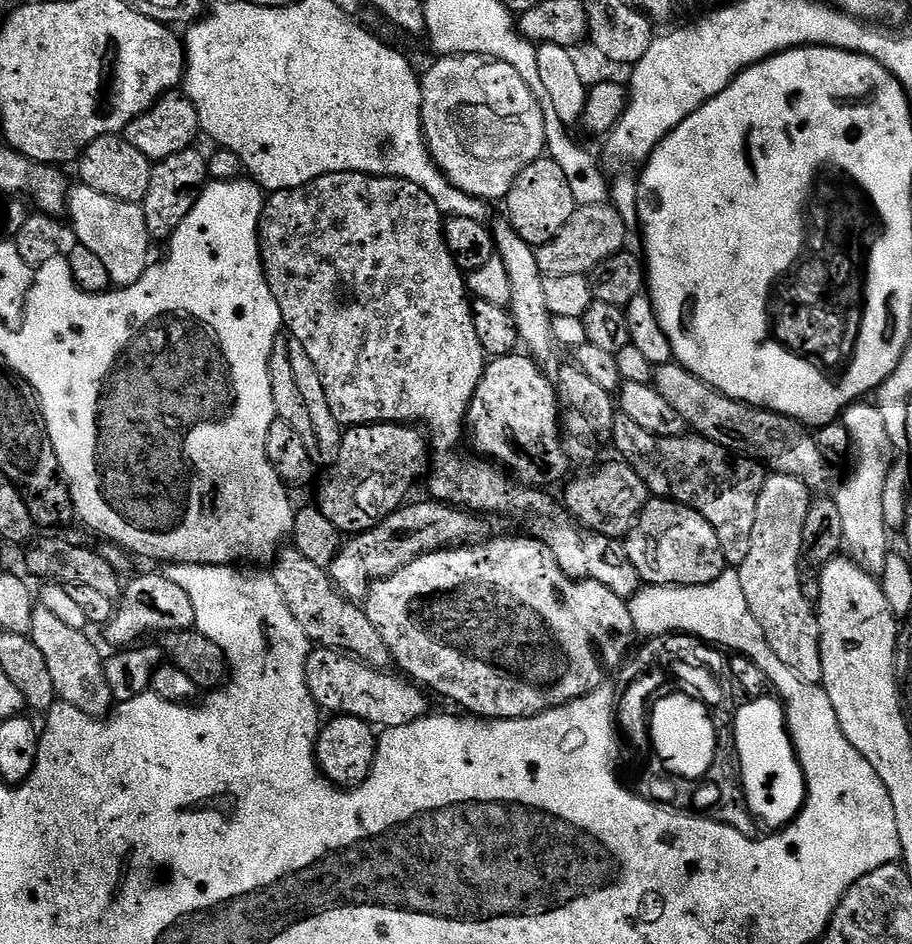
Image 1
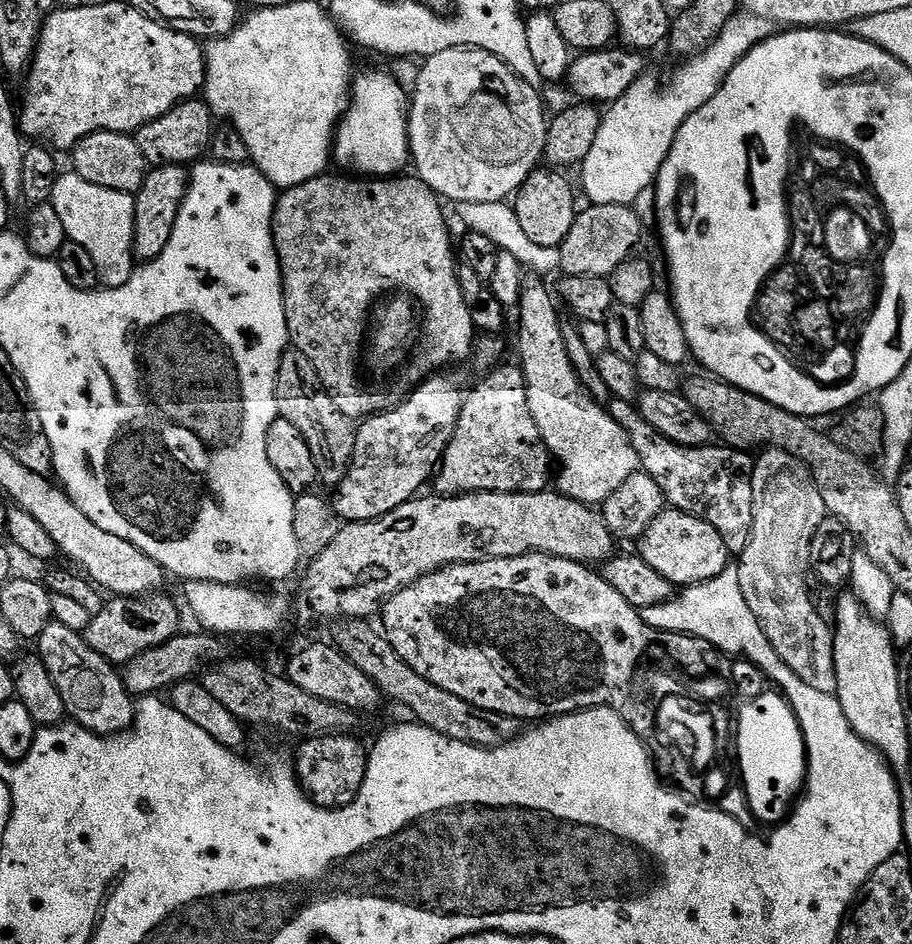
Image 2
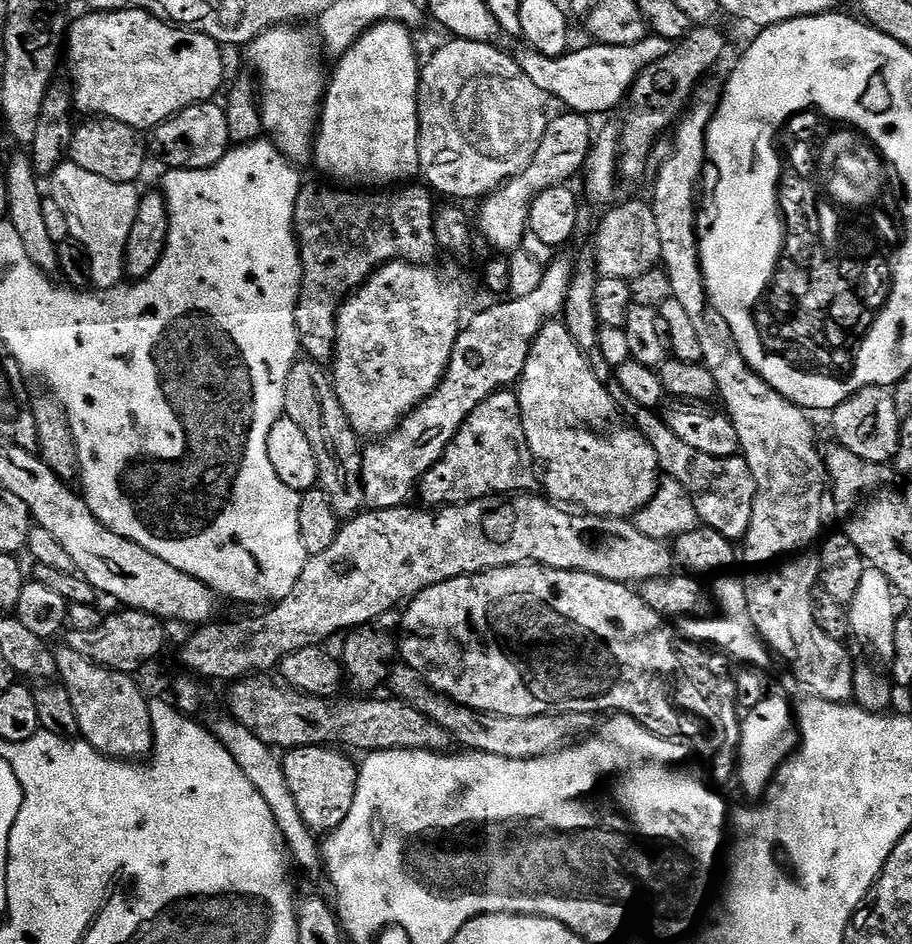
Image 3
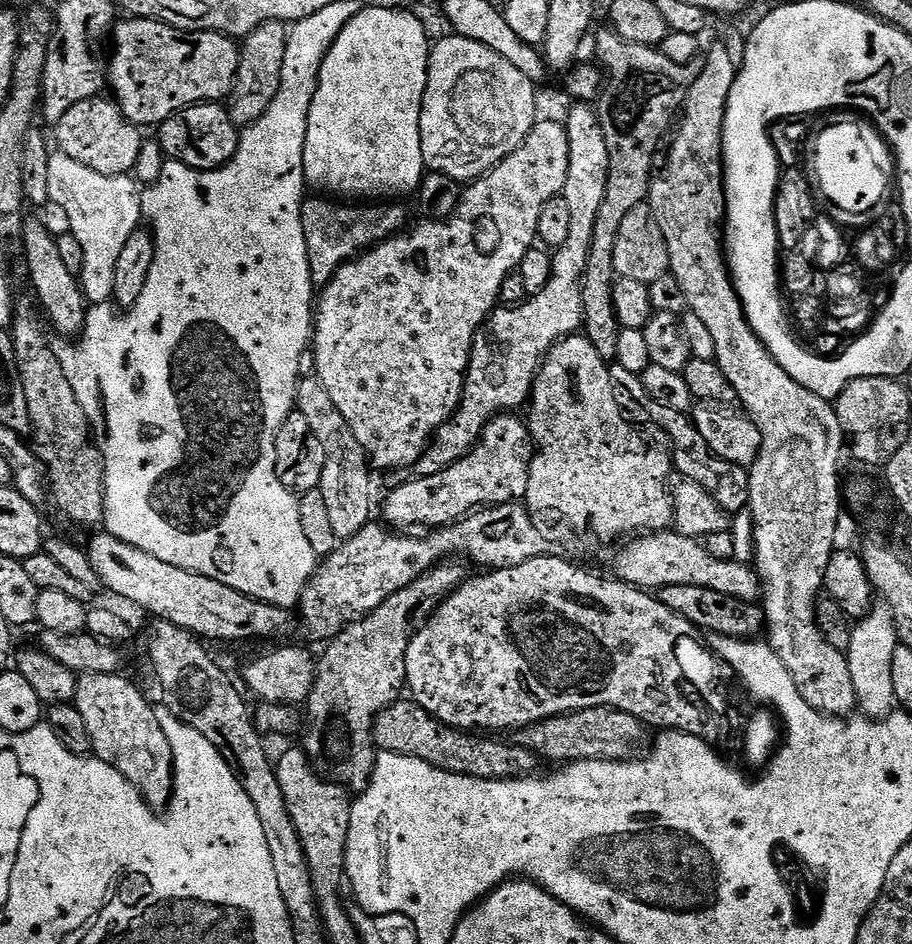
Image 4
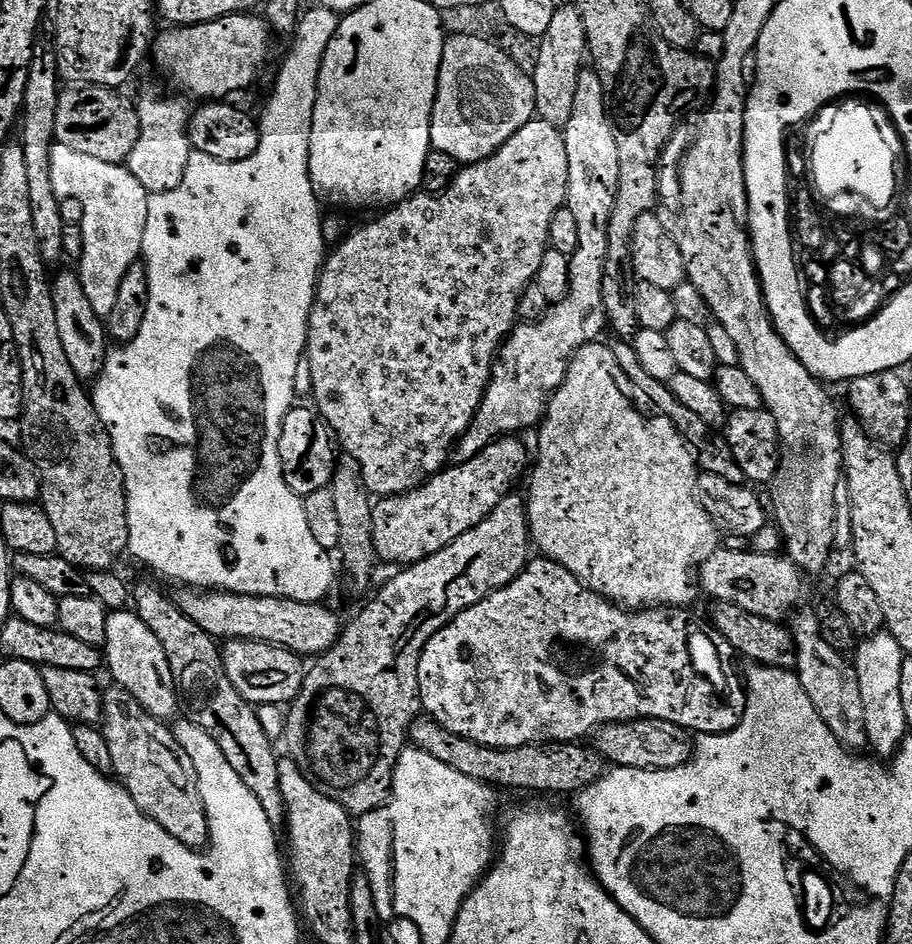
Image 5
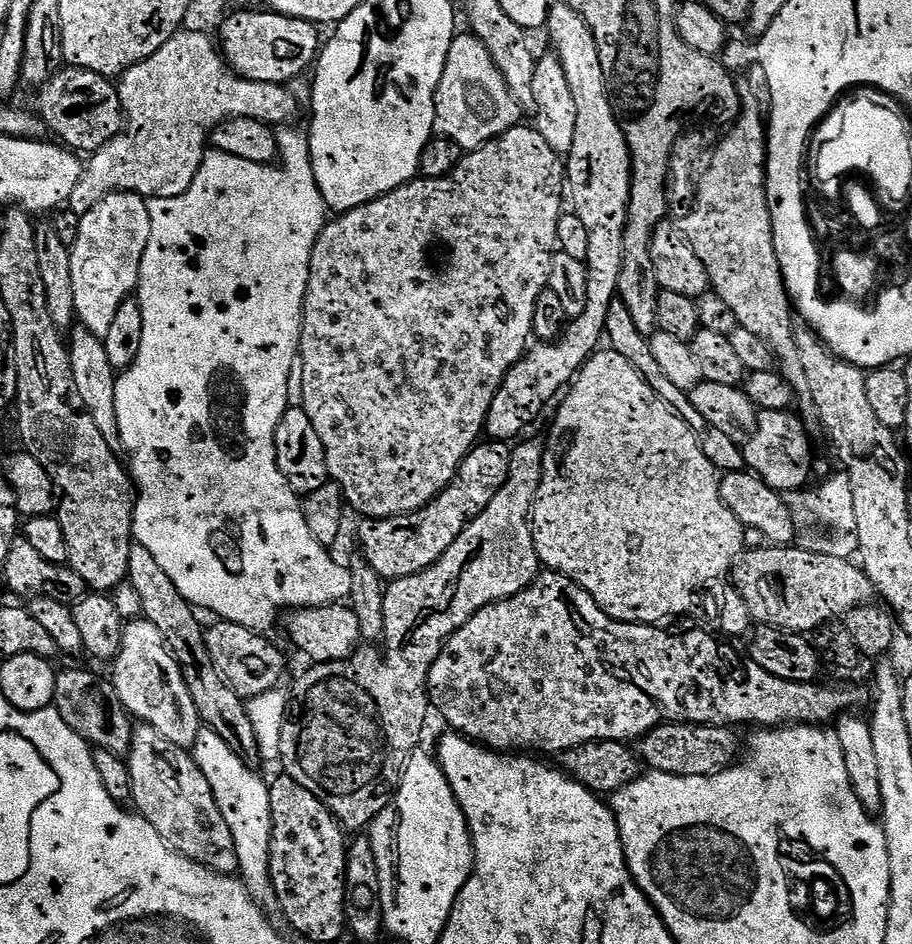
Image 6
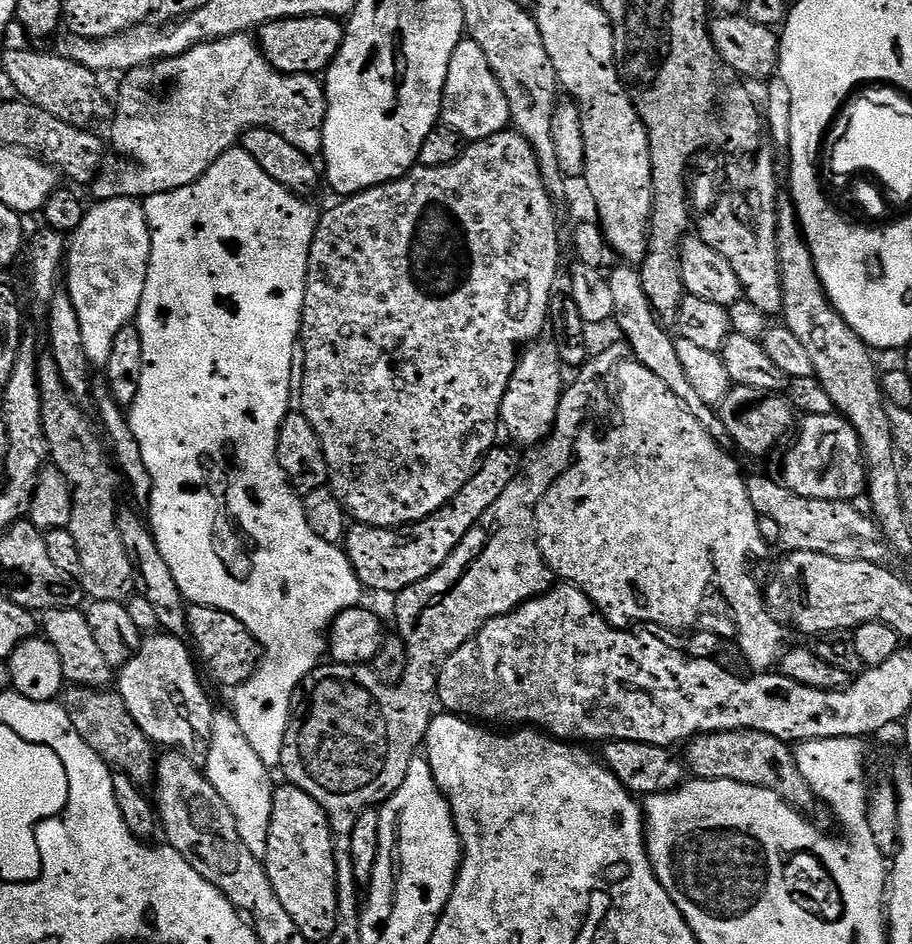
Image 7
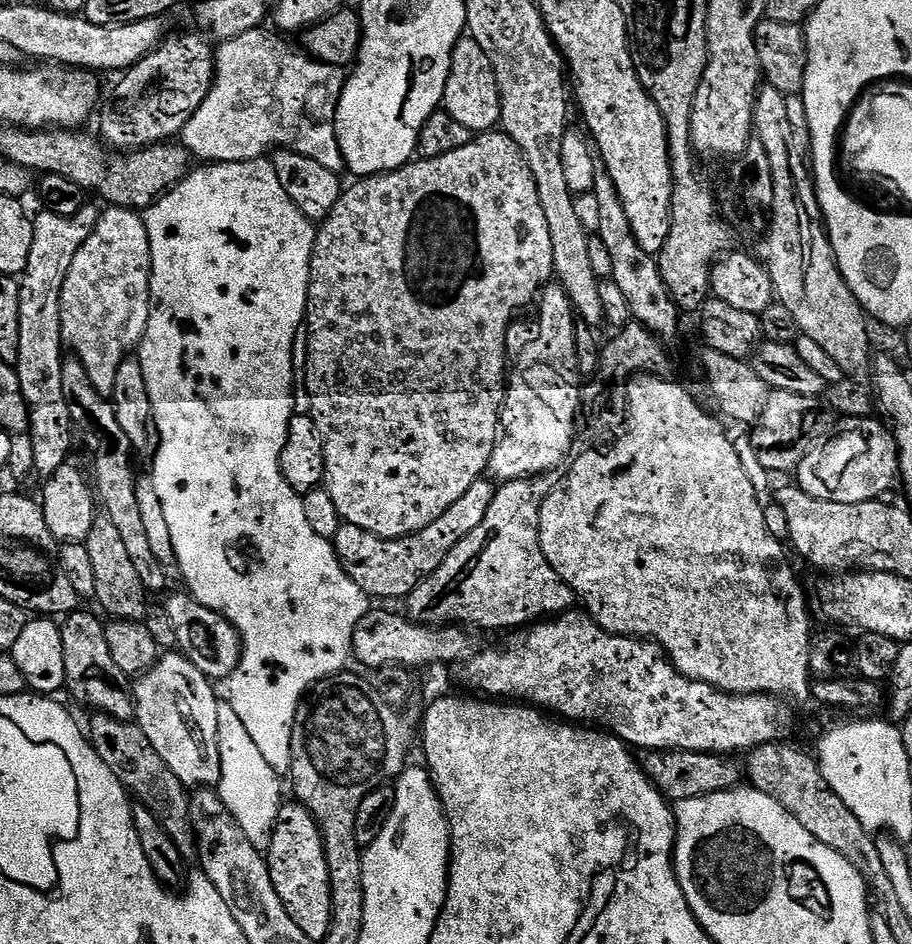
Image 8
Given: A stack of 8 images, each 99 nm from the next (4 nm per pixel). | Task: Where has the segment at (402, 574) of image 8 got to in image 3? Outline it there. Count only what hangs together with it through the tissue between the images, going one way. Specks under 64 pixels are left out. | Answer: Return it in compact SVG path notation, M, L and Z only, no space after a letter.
M512 390L495 392L477 406L474 414L470 414L439 462L425 476L420 477L418 496L420 492L421 498L425 500L423 503L428 506L451 506L468 504L471 500L500 498L505 494L524 494L535 489L532 487L538 484L538 472L532 469L532 464L534 457L522 430L519 395Z

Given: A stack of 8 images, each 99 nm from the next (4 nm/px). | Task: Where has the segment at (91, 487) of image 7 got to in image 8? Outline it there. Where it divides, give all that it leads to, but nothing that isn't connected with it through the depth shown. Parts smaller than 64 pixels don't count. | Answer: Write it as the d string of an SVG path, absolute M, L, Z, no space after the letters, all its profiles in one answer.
M97 515L86 545L90 552L91 565L94 566L95 602L100 603L109 612L109 617L117 620L143 621L150 607L150 593L142 586L138 570L134 570L134 558L130 558L126 545L122 543L118 526L114 526L114 522L110 522L108 516Z

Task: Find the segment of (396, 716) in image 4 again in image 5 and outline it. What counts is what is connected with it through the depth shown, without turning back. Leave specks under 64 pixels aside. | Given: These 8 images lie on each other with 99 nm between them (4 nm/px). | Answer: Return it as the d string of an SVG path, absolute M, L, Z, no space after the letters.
M417 718L413 720L410 729L410 740L415 747L428 752L430 758L438 758L438 762L446 762L458 774L466 774L466 778L480 780L485 786L491 786L493 789L517 788L520 792L572 792L579 794L584 788L589 788L598 778L604 775L606 771L606 761L604 757L596 753L595 747L585 745L580 742L569 742L567 744L527 744L517 748L491 748L482 746L478 742L470 742L458 734L450 734L450 730L431 718Z

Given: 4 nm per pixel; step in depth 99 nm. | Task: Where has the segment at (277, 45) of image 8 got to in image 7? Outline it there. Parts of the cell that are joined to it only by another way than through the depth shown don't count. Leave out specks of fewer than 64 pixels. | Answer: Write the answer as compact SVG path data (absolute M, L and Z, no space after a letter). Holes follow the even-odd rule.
M251 35L224 36L221 40L207 40L186 50L180 56L171 56L151 66L133 68L123 77L120 97L114 100L112 144L128 161L124 168L105 167L92 181L92 200L113 200L119 196L147 198L166 194L182 186L190 186L222 154L231 152L241 143L245 132L251 128L273 128L290 146L298 146L307 156L319 157L324 150L324 123L326 122L326 94L323 83L315 75L299 72L286 74L272 68ZM168 80L173 84L169 92L159 96L148 88L164 88Z

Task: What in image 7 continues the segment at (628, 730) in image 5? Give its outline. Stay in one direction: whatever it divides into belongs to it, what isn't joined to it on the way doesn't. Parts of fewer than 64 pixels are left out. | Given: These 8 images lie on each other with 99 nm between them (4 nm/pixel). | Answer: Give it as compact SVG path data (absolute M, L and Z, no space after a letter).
M730 730L729 732L703 732L683 745L682 763L697 780L729 780L777 792L797 810L814 804L812 787L802 778L796 765L793 749L777 736L762 734L758 730Z

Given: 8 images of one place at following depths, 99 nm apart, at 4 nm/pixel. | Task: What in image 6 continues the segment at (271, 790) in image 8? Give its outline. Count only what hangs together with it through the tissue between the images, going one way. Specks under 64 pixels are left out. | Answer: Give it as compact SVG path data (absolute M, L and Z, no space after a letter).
M201 727L194 745L196 763L202 774L206 774L206 782L210 782L214 798L218 802L218 810L226 818L230 826L230 834L234 838L239 875L248 880L268 880L268 857L270 856L270 838L272 837L272 811L268 797L269 785L264 784L262 777L243 758L234 754L213 728Z

